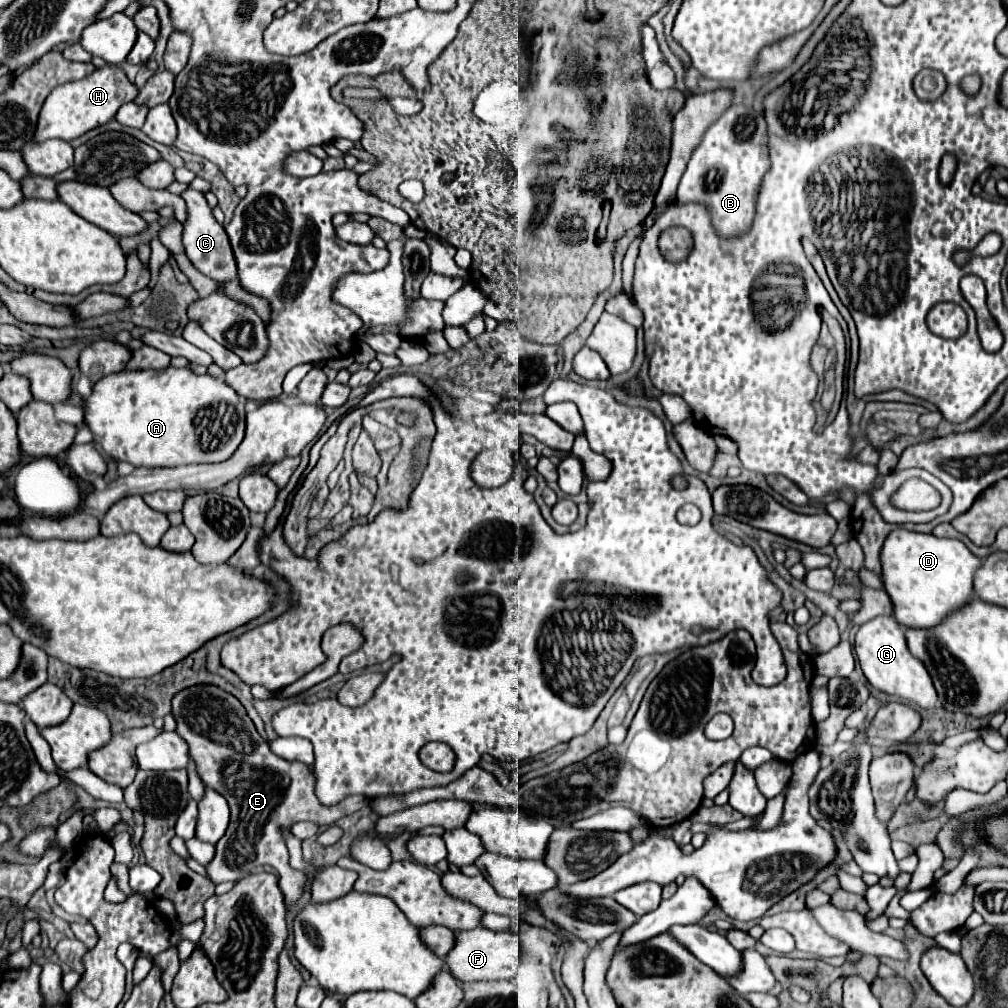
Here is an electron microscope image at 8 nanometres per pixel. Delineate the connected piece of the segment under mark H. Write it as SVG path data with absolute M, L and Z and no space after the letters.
M105 65L101 69L95 69L91 75L73 81L73 83L65 83L57 89L51 91L51 95L45 99L43 109L39 113L39 123L37 123L37 131L33 141L35 143L43 143L47 139L63 139L63 141L71 141L75 137L81 137L83 133L91 131L93 127L99 127L107 121L111 121L117 113L117 109L127 103L133 101L137 95L137 87L133 83L129 83L125 71L119 65Z

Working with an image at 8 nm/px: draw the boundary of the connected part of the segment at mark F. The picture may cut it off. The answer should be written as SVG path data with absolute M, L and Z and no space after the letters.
M477 927L471 931L457 933L457 945L447 955L447 965L451 973L461 983L473 981L499 981L499 979L513 979L519 967L519 935L511 931L491 931L485 927Z

